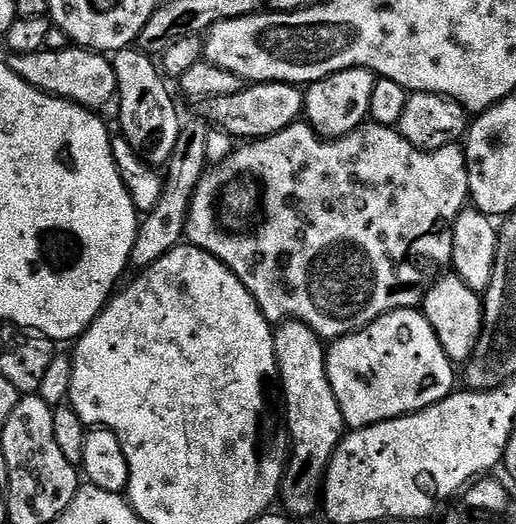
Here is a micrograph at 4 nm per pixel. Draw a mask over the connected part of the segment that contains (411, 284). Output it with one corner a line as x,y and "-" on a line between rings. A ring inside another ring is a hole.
297,122
278,134
267,136
264,139
253,139
244,145
246,145
245,148
240,146
235,149
236,160
232,160
232,164
228,164
228,168
260,168
259,181
265,188
267,203
268,200
272,203
272,228
261,227
260,240
247,240
247,238
229,240
231,235
229,231
226,235
220,236
224,230
223,227
219,232
216,232
218,228
212,228
212,232
200,232
200,236
204,236
204,244
208,244
208,253
211,256
217,256
244,283
246,290
255,298
257,306
261,308
269,322
301,320
303,324
310,325
317,336
331,342
370,326
388,312
399,308
416,308
423,301
426,286
431,285
434,280
431,276
432,267
442,263
443,260
445,263
450,256
449,249
445,247
445,237
443,240
436,233
436,228
442,227
444,223
447,225
449,222
455,221
470,200
468,164
463,147
448,144
444,148
431,150
416,148
406,137
401,136
395,127
375,122
365,122
350,134
335,138
325,138
311,124
-
423,240
425,256
421,260
412,260
412,248
418,247

